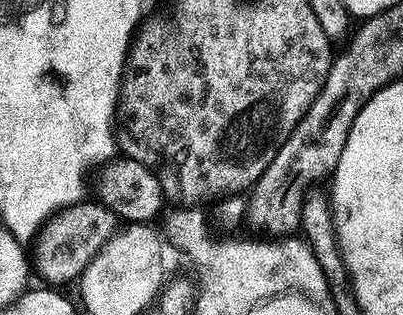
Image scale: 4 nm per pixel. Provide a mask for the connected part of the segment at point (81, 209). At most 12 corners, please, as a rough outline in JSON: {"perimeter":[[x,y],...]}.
{"perimeter":[[97,200],[56,213],[36,238],[45,282],[81,278],[120,219]]}

